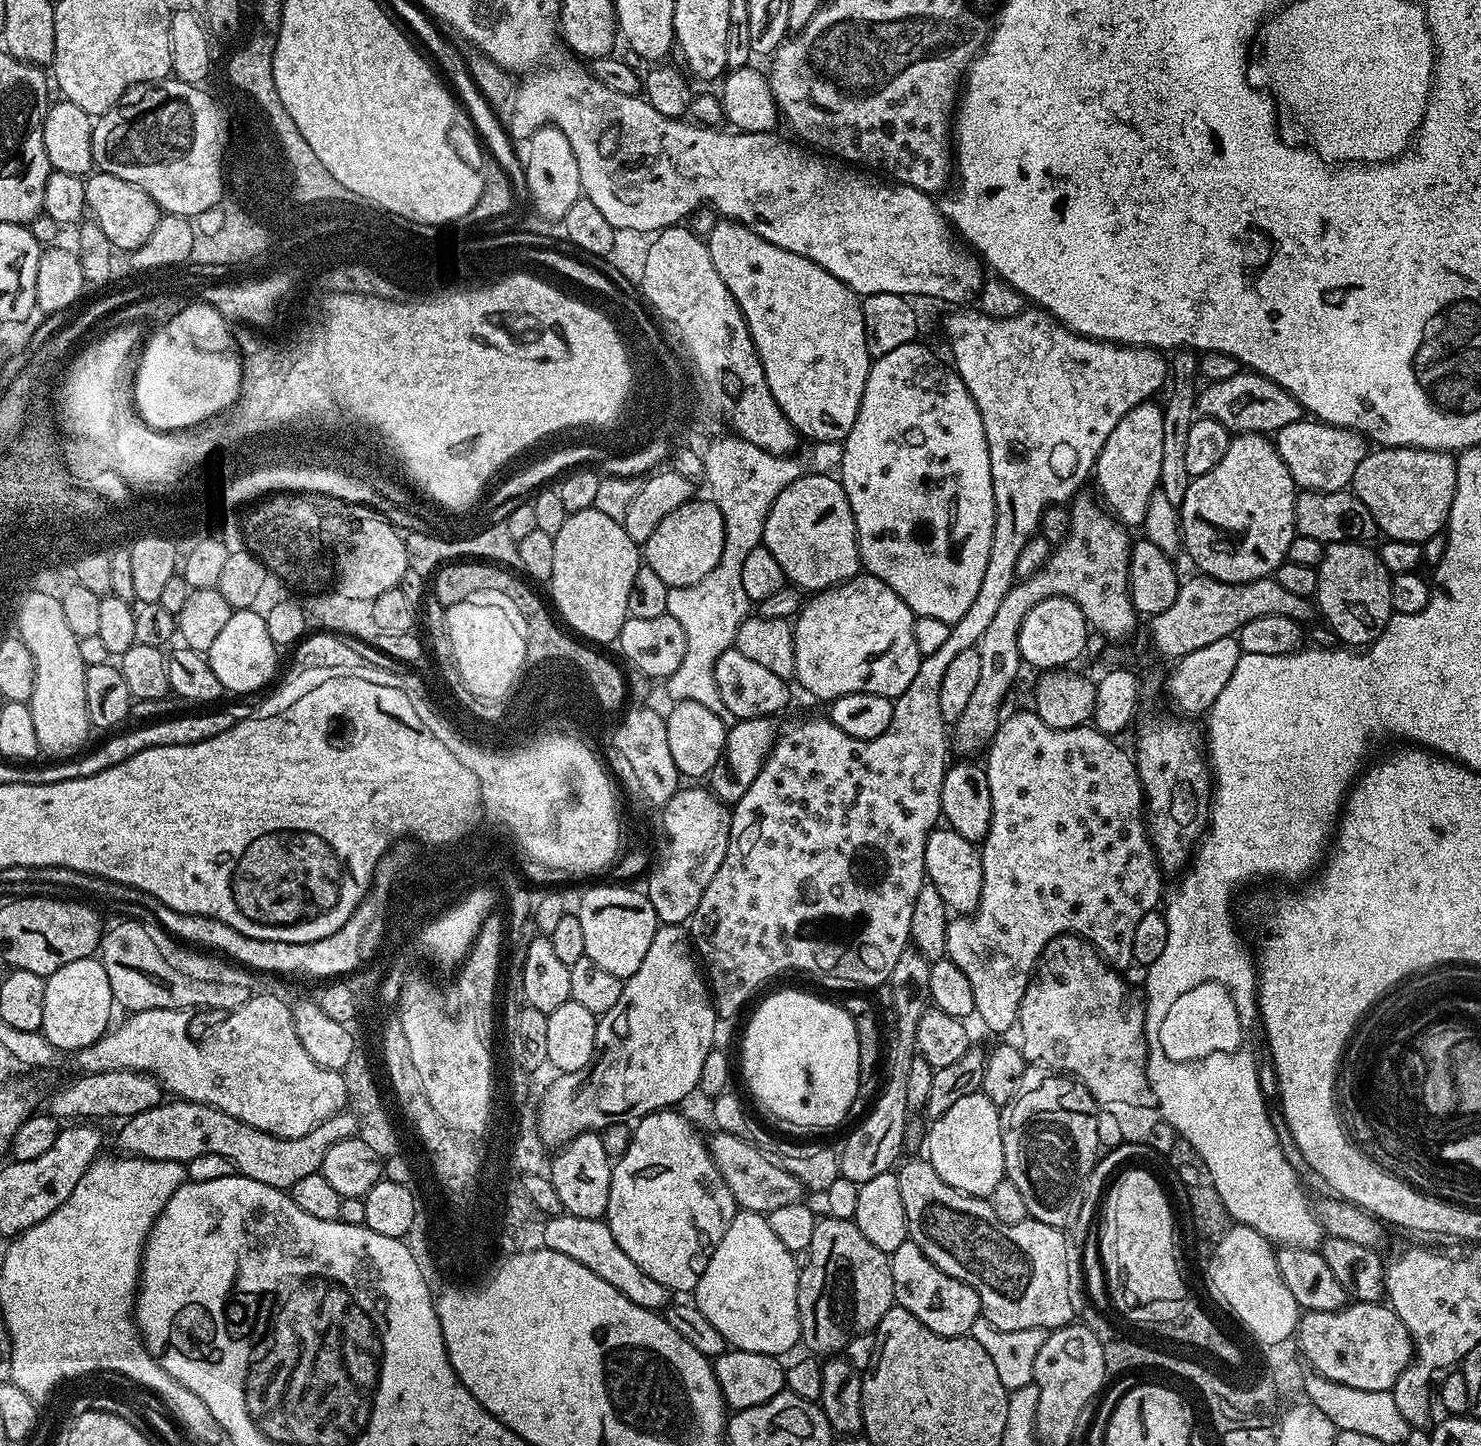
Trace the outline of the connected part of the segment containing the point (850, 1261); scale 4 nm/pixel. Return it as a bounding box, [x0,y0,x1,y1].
[798,1219,896,1354]

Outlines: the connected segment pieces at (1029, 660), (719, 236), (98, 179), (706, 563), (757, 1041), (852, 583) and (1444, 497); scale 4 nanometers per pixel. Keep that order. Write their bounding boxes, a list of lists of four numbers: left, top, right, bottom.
[[1018,596,1090,670],[706,218,870,442],[85,170,161,254],[642,498,722,588],[738,992,860,1128],[792,574,921,702],[1350,446,1456,545]]

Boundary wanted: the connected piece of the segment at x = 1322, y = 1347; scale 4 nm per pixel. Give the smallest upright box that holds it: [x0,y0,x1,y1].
[1294,1302,1414,1392]

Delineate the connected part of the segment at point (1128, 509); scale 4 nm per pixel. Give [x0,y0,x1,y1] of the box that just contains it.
[1094,402,1163,526]

